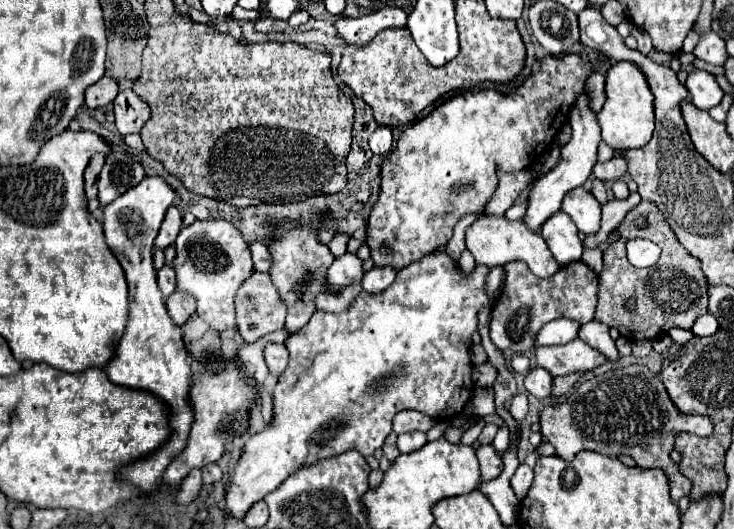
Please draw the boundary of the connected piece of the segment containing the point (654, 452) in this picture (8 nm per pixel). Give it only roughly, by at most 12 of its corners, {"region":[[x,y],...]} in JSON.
{"region":[[643,364],[597,374],[541,412],[541,434],[571,462],[627,454],[691,490],[669,458],[683,414]]}

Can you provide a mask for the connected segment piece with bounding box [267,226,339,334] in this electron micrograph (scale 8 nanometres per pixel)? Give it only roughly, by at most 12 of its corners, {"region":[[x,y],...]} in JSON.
{"region":[[315,226],[279,230],[267,244],[269,276],[299,332],[317,310],[305,294],[339,292],[325,274],[335,256]]}

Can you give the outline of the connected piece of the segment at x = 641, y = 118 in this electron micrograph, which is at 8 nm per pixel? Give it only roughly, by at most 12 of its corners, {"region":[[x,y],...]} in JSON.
{"region":[[615,62],[597,114],[615,150],[653,134],[653,94],[635,64]]}

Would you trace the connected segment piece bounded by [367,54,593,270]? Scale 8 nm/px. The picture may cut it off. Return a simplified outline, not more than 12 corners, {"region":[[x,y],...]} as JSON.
{"region":[[545,56],[403,130],[367,224],[401,270],[529,168],[591,72]]}

